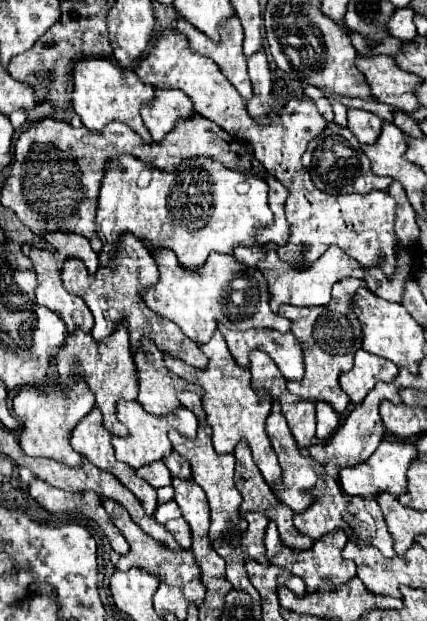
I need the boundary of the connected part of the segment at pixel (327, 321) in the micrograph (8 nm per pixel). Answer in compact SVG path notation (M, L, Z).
M343 278L343 282L337 282L333 286L333 296L327 306L313 306L313 308L299 308L283 304L279 308L281 316L287 316L291 320L291 332L297 336L301 348L303 348L303 364L305 374L299 382L287 382L287 388L299 396L299 398L313 398L313 400L325 400L329 402L339 414L345 412L349 404L349 396L339 386L339 374L351 370L353 356L361 348L361 326L355 318L349 298L353 292L361 286L355 278Z

